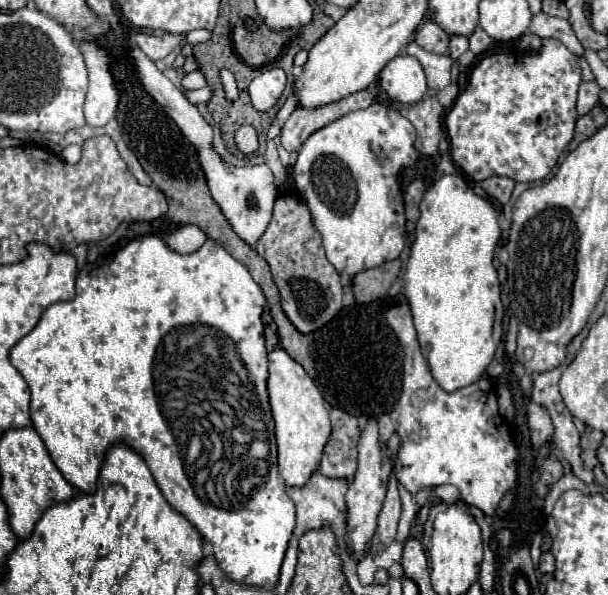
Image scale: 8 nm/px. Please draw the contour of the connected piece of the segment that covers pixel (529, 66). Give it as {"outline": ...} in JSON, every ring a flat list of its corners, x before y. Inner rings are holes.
{"outline":[[544,38,538,52,496,52,484,56,472,70,470,84,454,100,444,118,450,138,450,152,456,166,460,166,474,182,492,176,506,176,516,182,544,180,558,164,560,154,574,136,576,94,582,82,580,58,572,54,560,40]]}

